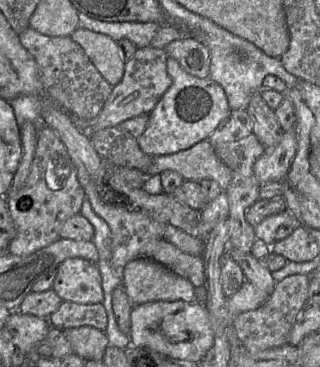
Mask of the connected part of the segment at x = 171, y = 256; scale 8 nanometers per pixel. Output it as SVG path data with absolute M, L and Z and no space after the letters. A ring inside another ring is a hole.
M165 239L149 242L142 248L142 257L149 258L175 274L189 280L195 288L205 285L205 269L202 256L183 252Z

